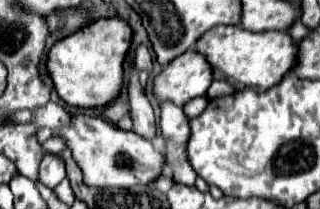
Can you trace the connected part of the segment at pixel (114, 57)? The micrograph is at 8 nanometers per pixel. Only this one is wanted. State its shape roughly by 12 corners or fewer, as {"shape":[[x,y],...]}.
{"shape":[[97,19],[57,41],[47,69],[61,99],[105,107],[123,89],[133,29]]}

